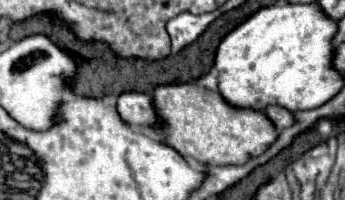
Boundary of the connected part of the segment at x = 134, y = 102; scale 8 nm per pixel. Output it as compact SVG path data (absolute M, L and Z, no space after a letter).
M125 92L117 98L117 112L125 124L131 128L153 128L157 124L157 116L153 112L153 102L149 94L141 92Z

